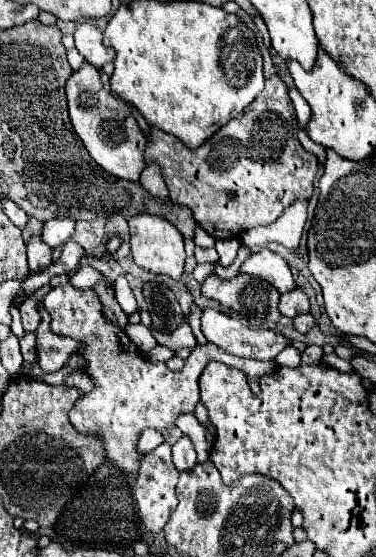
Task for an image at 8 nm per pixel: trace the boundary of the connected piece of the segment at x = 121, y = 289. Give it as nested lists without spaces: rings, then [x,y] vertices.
[[[121,274],[117,280],[115,280],[115,296],[117,296],[117,302],[121,304],[121,308],[127,312],[127,314],[133,314],[137,312],[137,304],[135,304],[135,296],[125,280],[125,276]]]

